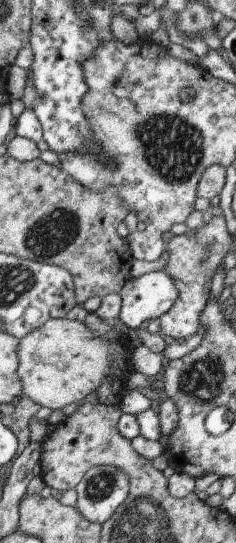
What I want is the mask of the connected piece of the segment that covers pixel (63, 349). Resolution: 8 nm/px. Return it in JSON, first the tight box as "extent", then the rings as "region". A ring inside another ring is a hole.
{"extent":[17,318,132,410],"region":[[[53,318],[46,320],[39,328],[31,330],[17,341],[17,376],[21,382],[21,397],[29,398],[37,406],[49,410],[65,408],[77,402],[80,404],[97,390],[111,370],[111,358],[125,358],[132,372],[132,350],[125,350],[121,344],[101,340],[89,330],[83,320]]]}

